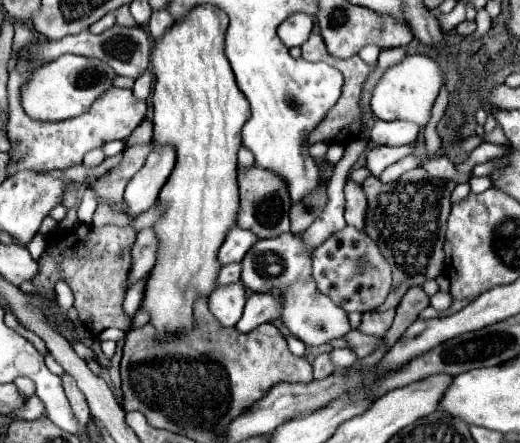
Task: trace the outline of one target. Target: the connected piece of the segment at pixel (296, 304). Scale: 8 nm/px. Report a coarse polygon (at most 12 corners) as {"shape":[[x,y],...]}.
{"shape":[[300,234],[258,240],[242,260],[252,292],[284,296],[282,322],[304,344],[350,332],[312,282]]}

